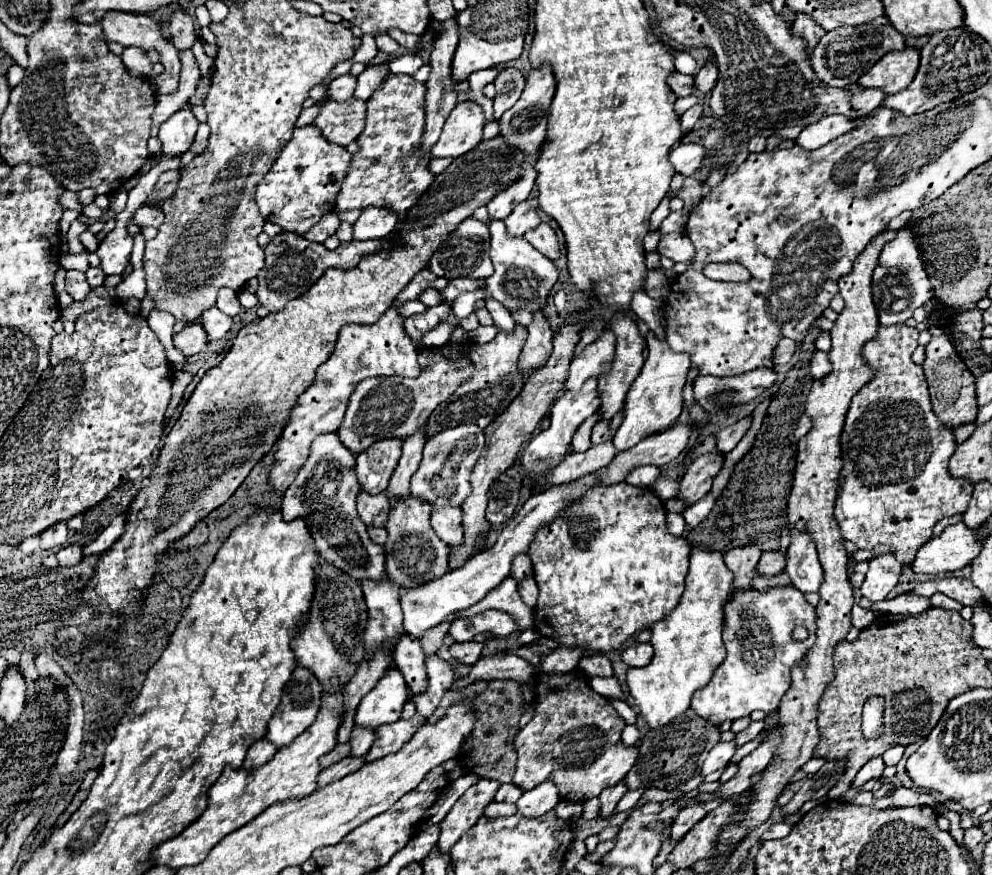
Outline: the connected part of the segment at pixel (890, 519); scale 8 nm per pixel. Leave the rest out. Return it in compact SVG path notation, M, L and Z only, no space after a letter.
M899 322L893 326L879 326L877 336L865 342L861 356L865 364L871 366L873 378L851 398L851 406L845 416L841 432L843 468L835 500L835 520L845 540L853 542L861 550L871 550L881 544L889 546L901 564L913 562L917 550L931 538L937 520L965 512L973 492L973 484L967 478L955 478L947 470L957 442L953 430L939 422L931 410L923 368L911 360L911 354L917 348L917 336L919 332L915 328Z

